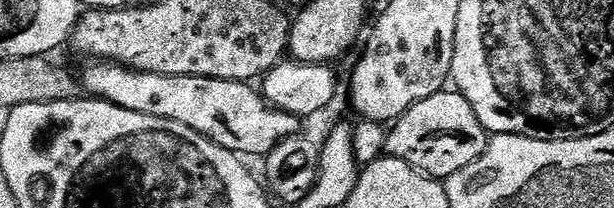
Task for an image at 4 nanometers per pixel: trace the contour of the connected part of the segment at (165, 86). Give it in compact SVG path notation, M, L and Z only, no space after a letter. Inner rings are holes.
M90 62L80 75L81 91L87 97L96 100L107 100L124 110L132 110L136 114L148 114L152 118L168 118L168 122L180 122L180 126L188 126L202 136L206 136L213 144L224 150L233 152L239 157L258 156L265 158L282 140L299 135L299 117L281 112L263 99L259 89L240 80L217 80L216 78L200 78L199 76L168 76L166 74L148 74L137 72L134 68L123 68L121 64L109 62Z

